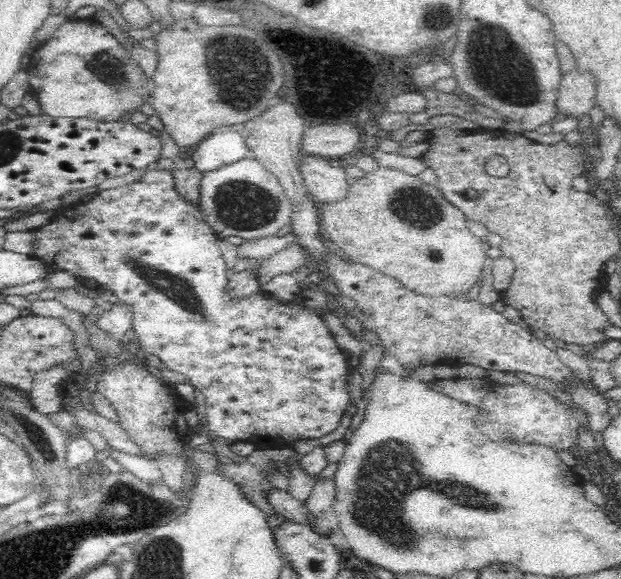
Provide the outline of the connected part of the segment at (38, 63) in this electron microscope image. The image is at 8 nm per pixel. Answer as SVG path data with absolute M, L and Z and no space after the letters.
M94 18L66 20L47 41L34 46L25 71L31 91L42 104L42 112L48 116L114 121L126 110L135 111L150 99L151 81L143 78L140 67L124 46Z

